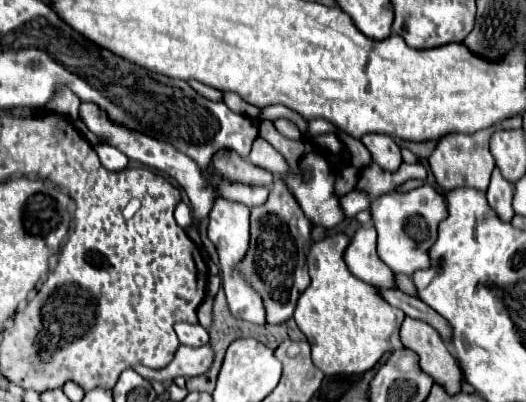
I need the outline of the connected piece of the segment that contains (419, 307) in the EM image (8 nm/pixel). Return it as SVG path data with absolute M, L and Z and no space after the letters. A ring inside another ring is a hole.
M382 289L382 297L390 305L402 309L408 317L426 321L428 325L432 325L440 333L440 337L448 345L452 343L452 327L448 327L448 321L446 319L440 319L440 315L436 315L436 311L432 311L432 307L428 307L424 301L420 301L416 297L410 297L410 295L406 295L406 293L398 291L398 289Z

